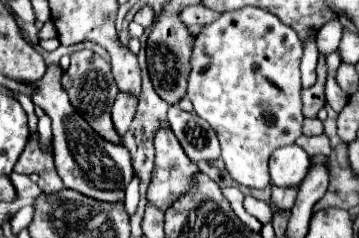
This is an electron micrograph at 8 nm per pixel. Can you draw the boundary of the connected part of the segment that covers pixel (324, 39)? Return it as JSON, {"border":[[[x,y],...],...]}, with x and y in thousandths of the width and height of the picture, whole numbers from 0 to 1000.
{"border":[[[925,76],[914,101],[903,101],[903,118],[891,118],[886,134],[886,210],[903,227],[919,227],[936,193],[942,193],[942,151],[953,151],[953,101],[942,76]]]}

